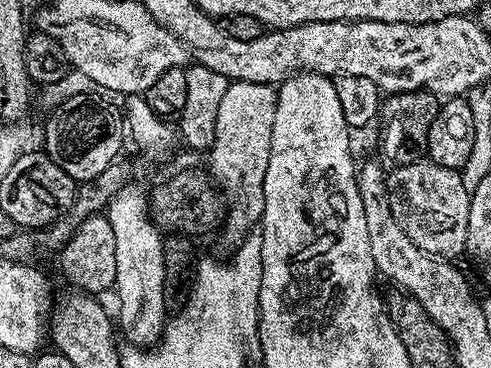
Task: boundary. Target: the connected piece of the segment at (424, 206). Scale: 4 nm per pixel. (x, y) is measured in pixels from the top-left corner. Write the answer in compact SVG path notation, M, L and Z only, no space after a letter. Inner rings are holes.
M427 158L401 164L387 173L390 210L406 230L406 238L423 252L449 262L466 252L466 226L470 222L470 188L457 169L438 166Z

